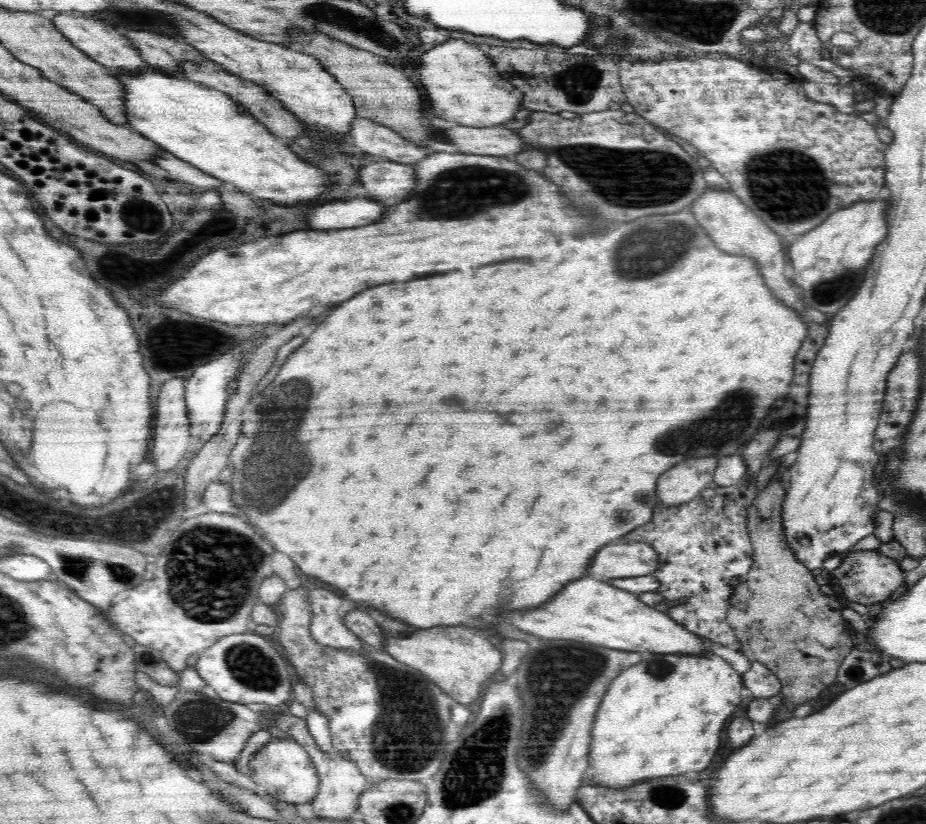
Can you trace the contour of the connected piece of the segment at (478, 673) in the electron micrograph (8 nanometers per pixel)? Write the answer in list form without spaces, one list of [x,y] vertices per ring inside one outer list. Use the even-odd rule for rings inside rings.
[[[388,616],[378,625],[383,632],[383,652],[428,675],[430,680],[462,705],[467,706],[482,696],[482,684],[490,680],[505,657],[492,642],[462,625],[422,629]]]

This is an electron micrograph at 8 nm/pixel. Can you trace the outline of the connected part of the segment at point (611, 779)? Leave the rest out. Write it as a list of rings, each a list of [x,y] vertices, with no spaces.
[[[708,651],[703,655],[682,655],[682,654],[658,654],[652,652],[642,653],[642,660],[638,664],[633,664],[631,667],[620,671],[620,674],[612,680],[608,690],[600,702],[598,712],[594,716],[594,724],[592,724],[592,738],[590,752],[588,752],[588,766],[592,770],[592,783],[600,785],[600,787],[608,787],[610,789],[624,789],[626,786],[632,786],[634,783],[639,783],[640,780],[646,778],[662,778],[662,776],[678,776],[684,772],[696,772],[696,770],[704,770],[710,766],[712,758],[716,756],[716,750],[720,746],[720,738],[722,738],[722,730],[728,722],[728,718],[732,718],[732,714],[738,710],[742,696],[743,676],[740,675],[734,668],[720,656],[717,656],[712,651]]]

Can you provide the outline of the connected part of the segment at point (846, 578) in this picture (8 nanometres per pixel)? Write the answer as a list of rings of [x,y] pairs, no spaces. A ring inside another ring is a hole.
[[[876,549],[873,550],[857,550],[848,555],[840,564],[834,569],[830,576],[838,578],[842,594],[846,596],[846,600],[850,603],[858,603],[862,605],[874,605],[877,603],[884,603],[892,592],[904,584],[906,580],[906,571],[900,568],[898,560],[886,555],[878,553]]]

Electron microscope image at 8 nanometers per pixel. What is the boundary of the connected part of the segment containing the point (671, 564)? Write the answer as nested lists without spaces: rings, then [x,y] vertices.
[[[744,478],[738,484],[730,487],[708,488],[700,492],[696,499],[687,504],[676,507],[664,507],[658,504],[652,513],[652,518],[632,530],[619,542],[640,542],[644,541],[652,545],[659,556],[659,567],[651,574],[659,580],[659,587],[655,590],[662,601],[677,602],[686,600],[684,604],[674,604],[668,608],[667,615],[698,636],[704,636],[718,642],[732,650],[741,650],[740,641],[736,638],[735,631],[728,624],[727,611],[730,609],[728,601],[731,598],[732,588],[729,582],[734,576],[740,577],[750,570],[753,563],[753,546],[749,538],[747,528],[747,514],[749,507],[753,504],[755,497],[761,491],[756,488],[751,478]]]

